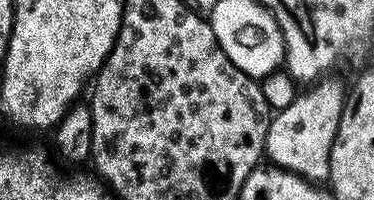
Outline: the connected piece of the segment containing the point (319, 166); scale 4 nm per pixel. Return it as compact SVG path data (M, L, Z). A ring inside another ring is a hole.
M327 80L316 81L310 88L304 89L307 90L304 94L303 91L296 93L293 104L272 117L265 151L266 157L274 165L316 184L329 179L329 156L345 101L345 86L339 82L323 81Z

